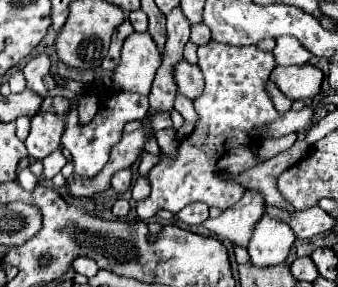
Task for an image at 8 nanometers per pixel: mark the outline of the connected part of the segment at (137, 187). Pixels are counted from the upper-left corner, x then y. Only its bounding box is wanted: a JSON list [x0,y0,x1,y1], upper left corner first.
[132,176,150,201]

